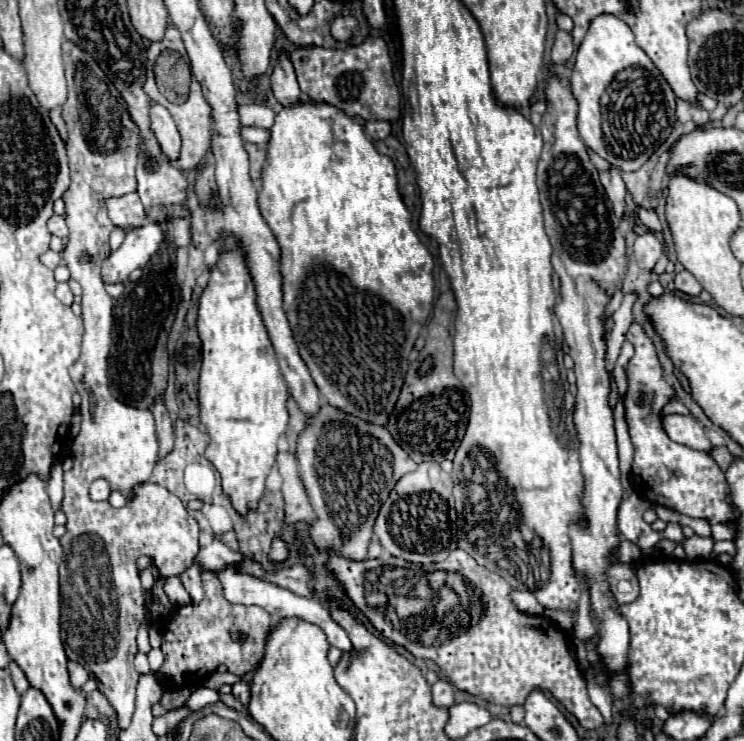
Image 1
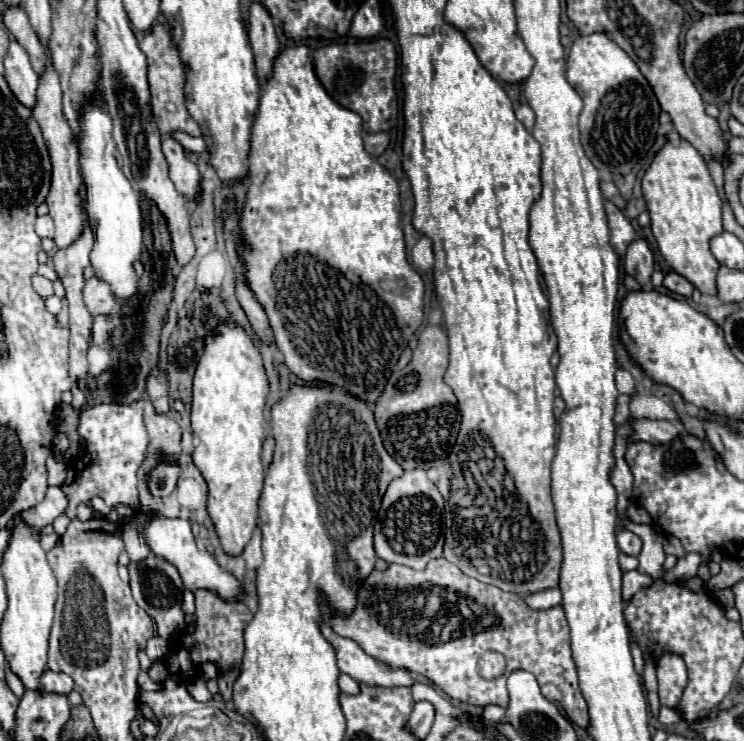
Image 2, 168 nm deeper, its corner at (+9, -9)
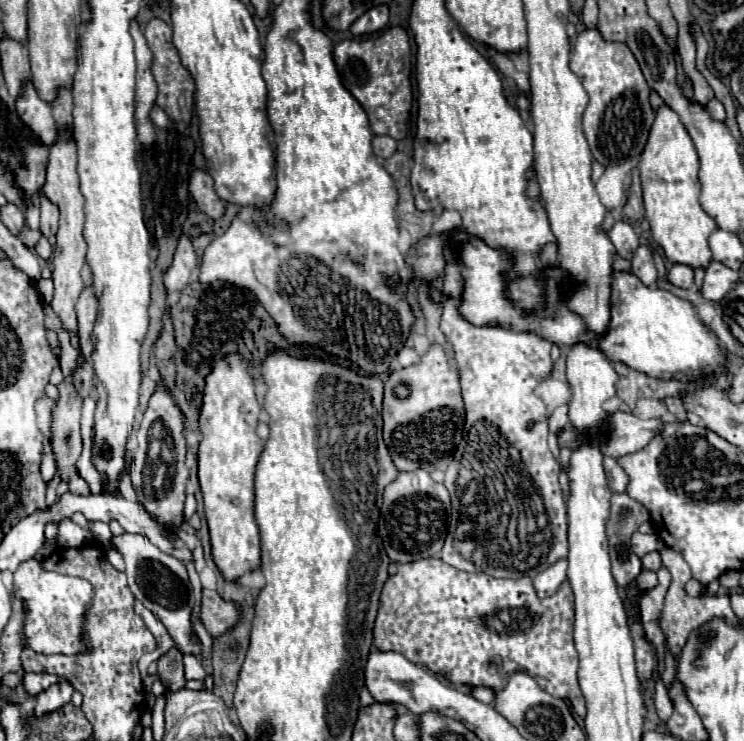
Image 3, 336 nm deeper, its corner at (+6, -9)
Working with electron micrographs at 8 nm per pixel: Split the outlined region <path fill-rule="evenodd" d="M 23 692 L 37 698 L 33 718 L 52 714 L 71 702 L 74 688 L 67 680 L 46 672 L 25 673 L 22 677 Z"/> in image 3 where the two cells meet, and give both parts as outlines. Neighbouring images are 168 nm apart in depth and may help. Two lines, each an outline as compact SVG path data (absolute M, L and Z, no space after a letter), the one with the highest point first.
M46 672L25 673L22 677L21 688L23 692L35 697L43 690L47 690L51 685L57 684L60 681L60 677L55 674L48 674Z
M62 679L57 684L51 685L47 690L35 696L37 705L34 708L33 718L40 719L46 714L59 710L65 704L69 704L73 693L74 688L67 680Z

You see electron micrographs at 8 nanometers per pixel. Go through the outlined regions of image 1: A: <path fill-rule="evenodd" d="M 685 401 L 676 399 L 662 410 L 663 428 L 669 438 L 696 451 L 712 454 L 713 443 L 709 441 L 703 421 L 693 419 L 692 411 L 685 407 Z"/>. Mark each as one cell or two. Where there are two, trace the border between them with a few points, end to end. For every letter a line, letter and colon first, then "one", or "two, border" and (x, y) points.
A: two, border (691, 414), (671, 413), (664, 416)

